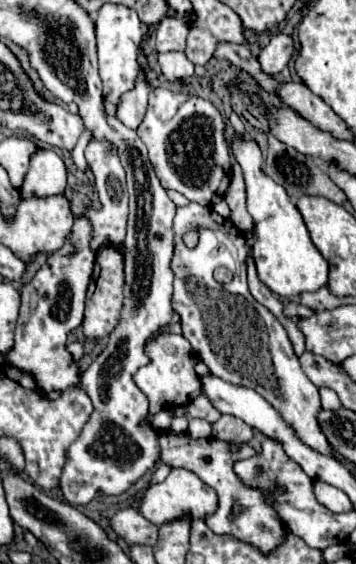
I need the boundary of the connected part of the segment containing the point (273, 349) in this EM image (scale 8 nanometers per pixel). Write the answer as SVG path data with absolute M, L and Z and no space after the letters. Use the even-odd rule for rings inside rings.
M196 202L184 206L184 218L176 218L176 250L172 258L172 270L176 274L174 312L182 318L182 334L212 374L230 384L246 388L252 386L274 406L274 410L306 446L320 454L334 456L334 448L318 424L318 414L322 410L318 388L302 372L286 328L268 308L252 298L246 284L246 240L238 230L230 232L224 222L226 220L212 208ZM190 230L200 232L194 248L186 248L182 242L182 236ZM218 266L232 268L234 280L230 284L218 284L212 278L212 272Z

